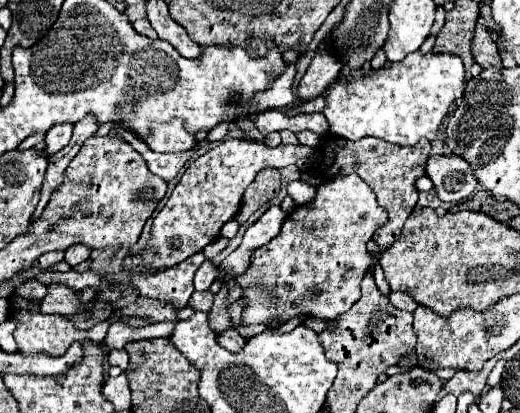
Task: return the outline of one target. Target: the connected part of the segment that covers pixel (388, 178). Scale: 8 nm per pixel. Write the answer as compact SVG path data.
M332 136L332 138L324 138L320 150L322 152L318 164L310 172L322 180L330 180L346 174L358 174L372 188L372 192L378 198L378 204L388 212L386 224L382 224L374 232L372 240L380 250L390 248L390 244L394 244L400 238L402 226L418 202L416 180L426 174L426 162L430 158L430 142L422 138L414 146L396 146L380 138L362 138L358 142L350 142Z

